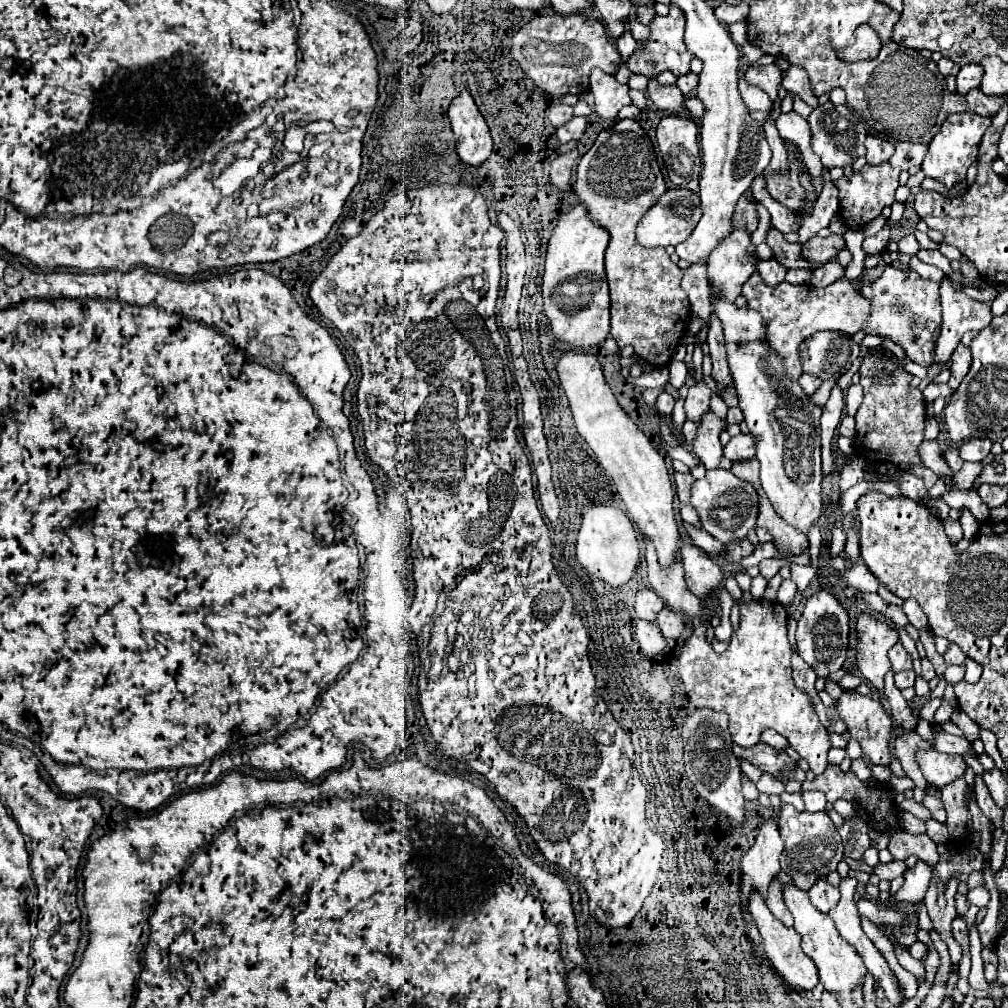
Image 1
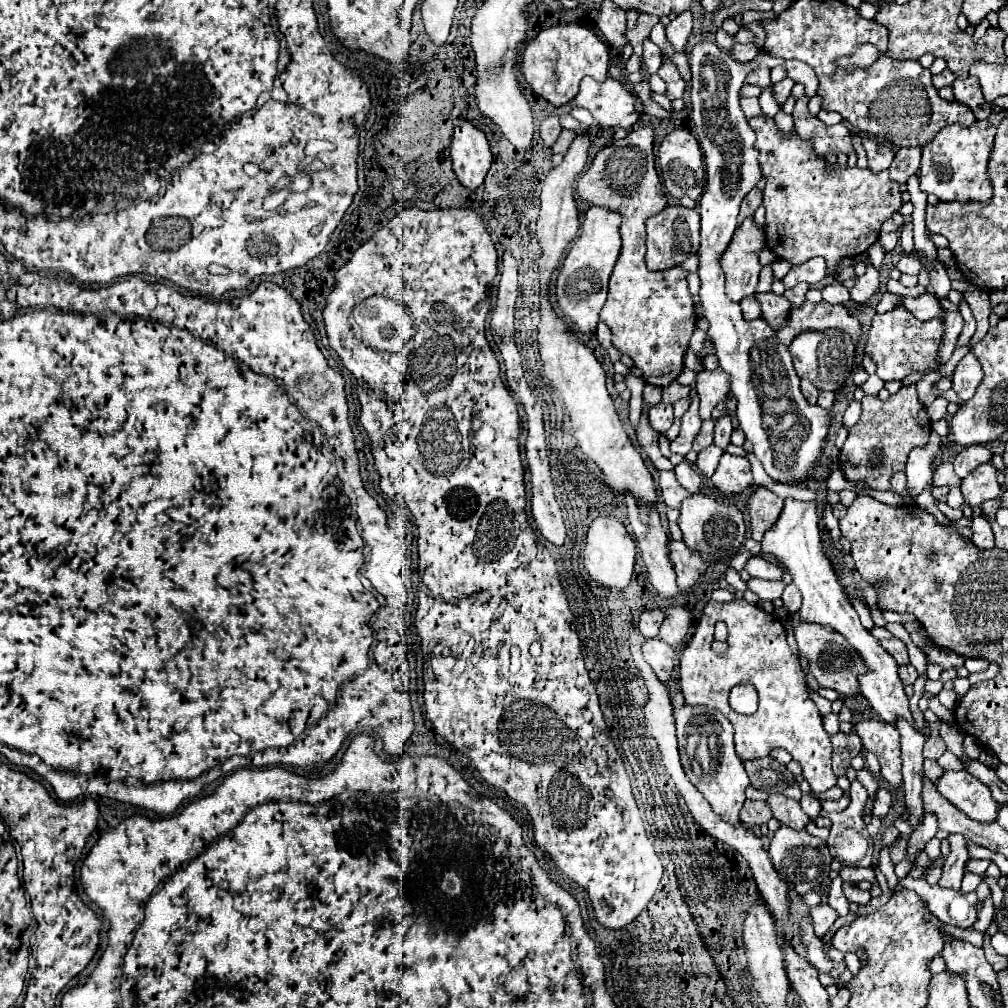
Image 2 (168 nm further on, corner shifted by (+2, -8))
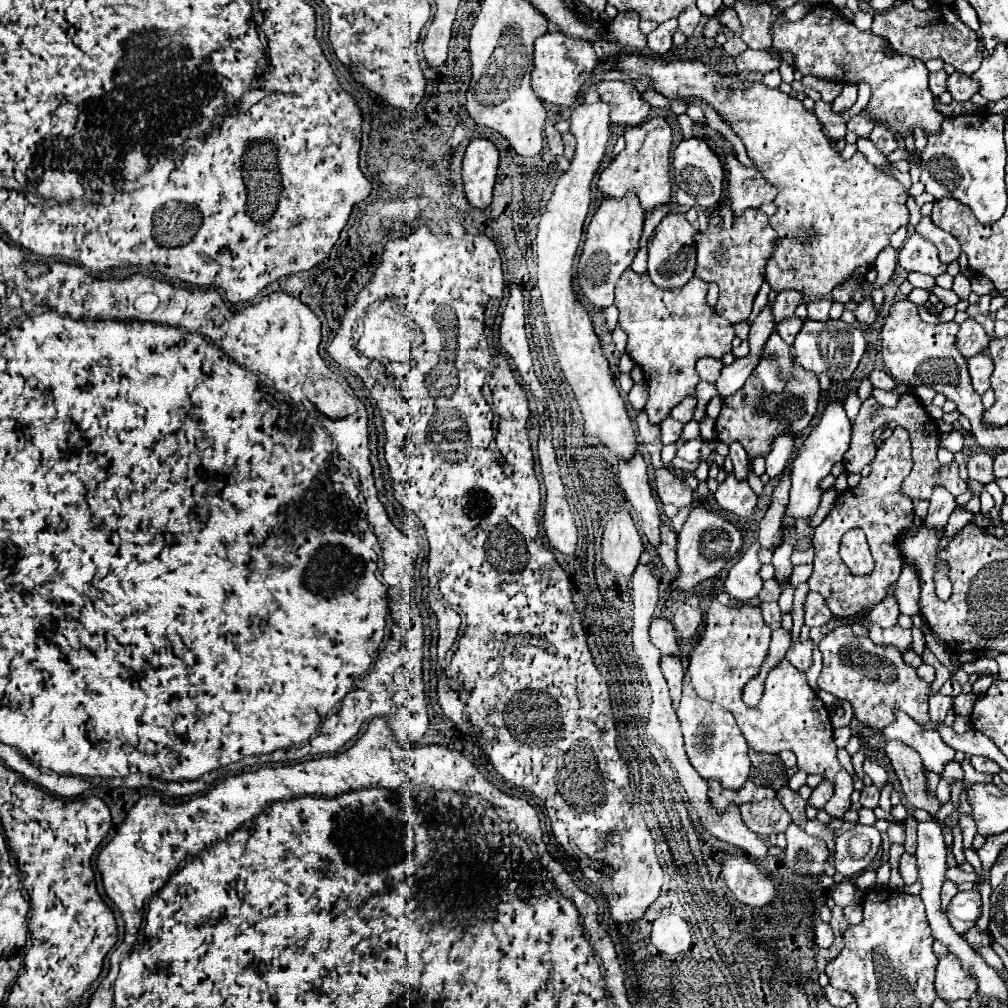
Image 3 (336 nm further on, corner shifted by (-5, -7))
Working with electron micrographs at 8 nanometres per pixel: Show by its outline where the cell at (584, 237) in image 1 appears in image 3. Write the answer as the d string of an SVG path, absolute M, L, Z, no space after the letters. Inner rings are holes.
M625 196L623 200L607 198L601 202L601 206L597 208L595 216L591 218L591 222L587 226L583 254L579 258L577 272L575 272L575 276L577 276L575 288L587 304L591 304L599 310L613 304L615 284L617 284L619 276L623 274L623 270L631 266L633 256L639 248L643 220L645 220L645 214L639 206L637 196Z

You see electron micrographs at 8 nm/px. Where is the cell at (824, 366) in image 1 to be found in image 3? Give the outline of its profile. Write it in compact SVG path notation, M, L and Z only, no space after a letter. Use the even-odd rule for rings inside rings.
M805 320L801 332L795 336L793 348L795 348L795 362L799 362L805 370L813 374L825 372L831 378L831 382L845 382L851 378L865 352L865 338L859 328L843 320L827 320L827 322Z

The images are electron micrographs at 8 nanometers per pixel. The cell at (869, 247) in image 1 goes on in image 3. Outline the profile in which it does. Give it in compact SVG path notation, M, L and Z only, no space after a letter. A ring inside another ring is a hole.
M865 296L861 302L853 302L853 300L847 302L845 304L845 310L853 310L853 314L857 316L857 320L867 322L867 324L871 324L875 320L875 314L877 314L871 296Z

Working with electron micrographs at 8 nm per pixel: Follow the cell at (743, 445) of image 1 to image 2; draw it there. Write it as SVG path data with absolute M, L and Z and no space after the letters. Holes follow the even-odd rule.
M724 453L710 481L712 481L712 487L718 489L726 497L740 495L754 483L752 471L750 471L750 461L746 457L736 457L736 455Z

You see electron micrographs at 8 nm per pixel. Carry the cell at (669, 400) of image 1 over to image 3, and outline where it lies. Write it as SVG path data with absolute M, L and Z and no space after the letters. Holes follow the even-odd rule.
M667 416L667 418L659 424L659 428L661 428L661 442L663 442L663 444L671 444L671 442L677 442L677 440L679 440L683 424L681 424L679 420L673 420L671 416Z

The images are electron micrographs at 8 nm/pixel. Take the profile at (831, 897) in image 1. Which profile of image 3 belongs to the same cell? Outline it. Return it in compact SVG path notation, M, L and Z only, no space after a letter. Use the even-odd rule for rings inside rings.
M819 922L815 926L815 944L819 948L829 948L833 944L833 928L827 922Z

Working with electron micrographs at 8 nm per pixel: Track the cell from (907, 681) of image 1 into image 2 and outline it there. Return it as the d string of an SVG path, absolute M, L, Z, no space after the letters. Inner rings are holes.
M908 663L908 665L898 667L898 677L900 677L900 681L902 681L904 685L908 685L908 683L914 683L914 681L918 679L918 671Z

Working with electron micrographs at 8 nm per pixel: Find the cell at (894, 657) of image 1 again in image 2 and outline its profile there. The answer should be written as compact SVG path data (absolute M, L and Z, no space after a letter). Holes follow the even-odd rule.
M884 639L880 641L880 645L896 659L898 665L906 665L908 663L908 651L906 651L906 645L900 641L900 639Z

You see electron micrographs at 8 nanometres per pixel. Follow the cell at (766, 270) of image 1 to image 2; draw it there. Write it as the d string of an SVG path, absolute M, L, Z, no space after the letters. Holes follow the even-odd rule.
M756 293L760 305L762 305L762 319L768 321L772 329L784 327L784 321L788 321L788 309L790 301L786 297L778 297L774 293Z

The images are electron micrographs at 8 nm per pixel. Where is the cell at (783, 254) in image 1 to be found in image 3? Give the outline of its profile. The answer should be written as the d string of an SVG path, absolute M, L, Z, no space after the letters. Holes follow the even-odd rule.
M813 298L807 302L807 310L809 310L811 320L825 322L829 318L829 308L831 308L831 300L827 300L827 298Z

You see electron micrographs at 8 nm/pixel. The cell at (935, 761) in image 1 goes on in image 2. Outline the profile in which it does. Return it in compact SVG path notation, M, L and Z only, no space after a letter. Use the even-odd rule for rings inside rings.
M944 771L938 781L938 791L974 821L994 823L998 817L998 803L994 801L988 785L976 781L968 771Z

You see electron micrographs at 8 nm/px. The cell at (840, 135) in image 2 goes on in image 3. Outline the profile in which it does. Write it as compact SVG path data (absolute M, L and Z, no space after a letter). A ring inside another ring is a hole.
M817 100L815 108L813 108L813 114L819 118L819 122L821 122L821 126L823 126L825 134L827 134L827 138L831 142L837 142L837 140L845 138L845 134L847 134L847 122L839 114L835 114L831 110L831 104L827 104L823 100Z

